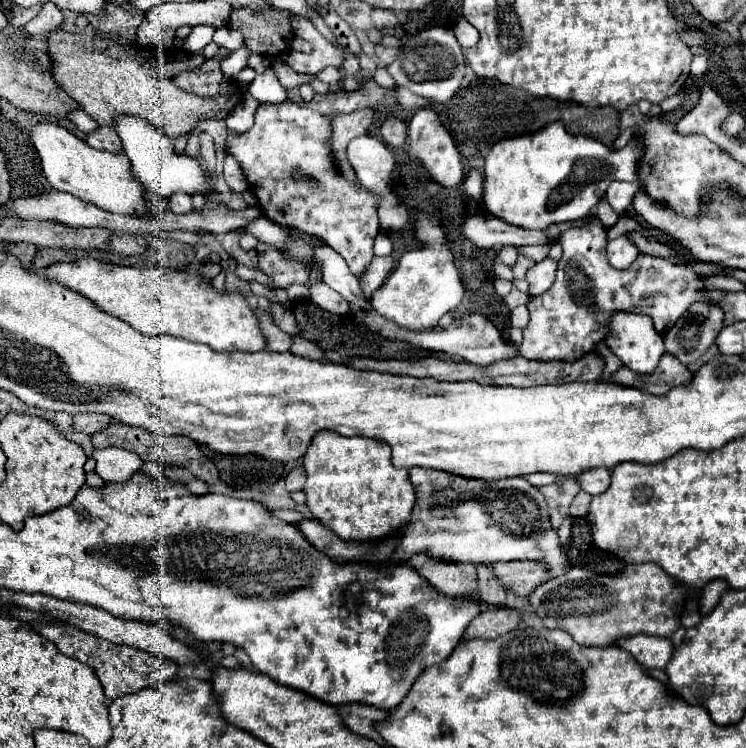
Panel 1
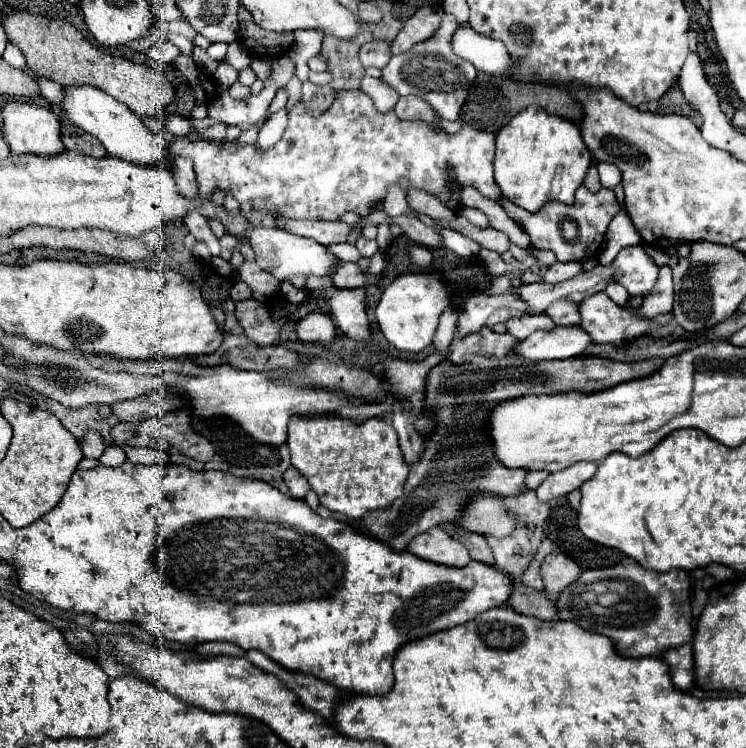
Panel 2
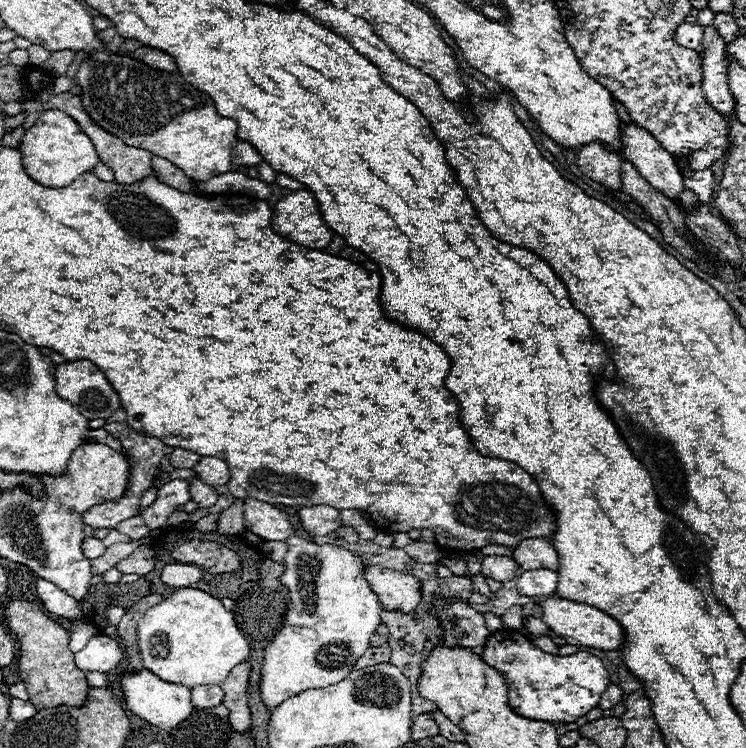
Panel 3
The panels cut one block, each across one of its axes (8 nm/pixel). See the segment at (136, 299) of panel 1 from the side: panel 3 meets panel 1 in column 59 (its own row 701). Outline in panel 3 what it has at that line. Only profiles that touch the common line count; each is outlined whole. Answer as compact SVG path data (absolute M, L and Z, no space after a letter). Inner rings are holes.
M290 536L286 542L288 552L282 562L286 570L280 582L286 586L290 594L290 604L284 618L284 626L264 650L262 678L260 678L262 702L266 702L266 706L270 708L304 690L324 688L344 680L346 674L354 670L354 660L358 660L358 656L362 656L362 652L370 648L370 638L380 626L380 610L382 610L378 596L364 578L366 564L360 556L334 544L316 544L298 536Z

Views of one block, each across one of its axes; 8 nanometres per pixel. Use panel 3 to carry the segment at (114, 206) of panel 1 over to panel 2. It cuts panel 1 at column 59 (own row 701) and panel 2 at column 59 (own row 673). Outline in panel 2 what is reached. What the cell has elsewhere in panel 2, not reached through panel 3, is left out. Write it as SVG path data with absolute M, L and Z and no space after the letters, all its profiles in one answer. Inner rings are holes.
M8 102L2 108L2 118L4 118L4 138L8 140L8 146L14 154L58 154L64 150L64 144L60 142L60 124L58 118L42 106L28 104L28 102Z

